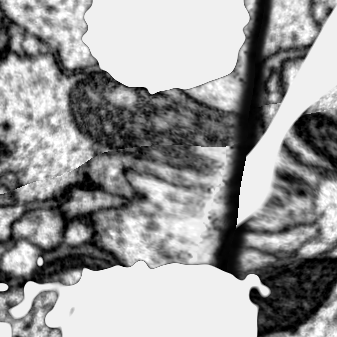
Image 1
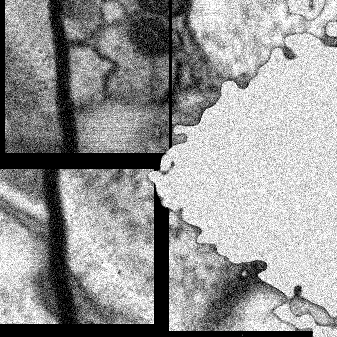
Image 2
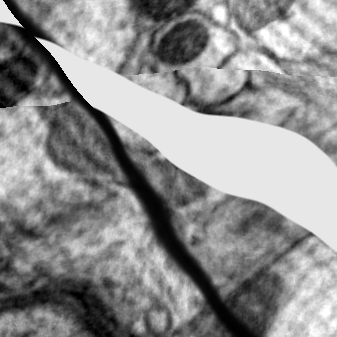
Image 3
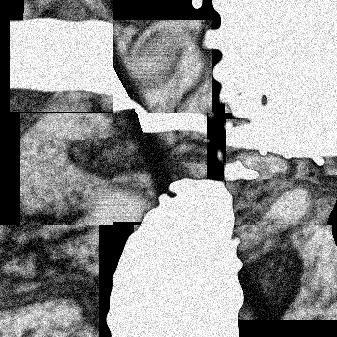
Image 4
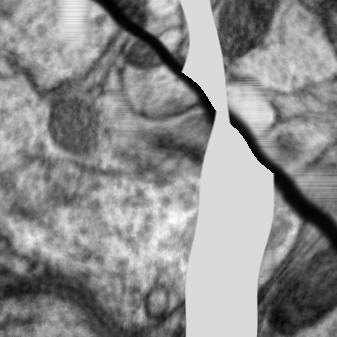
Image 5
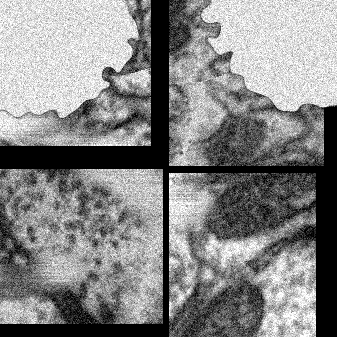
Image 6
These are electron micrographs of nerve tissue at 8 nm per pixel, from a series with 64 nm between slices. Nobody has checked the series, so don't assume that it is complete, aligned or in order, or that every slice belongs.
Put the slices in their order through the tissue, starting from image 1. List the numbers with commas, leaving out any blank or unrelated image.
1, 4, 3, 5, 2, 6

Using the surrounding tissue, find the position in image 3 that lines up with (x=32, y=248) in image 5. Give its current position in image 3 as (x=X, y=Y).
(x=34, y=266)

